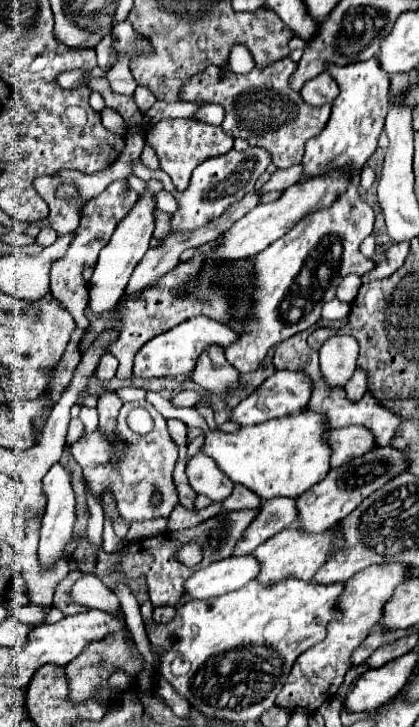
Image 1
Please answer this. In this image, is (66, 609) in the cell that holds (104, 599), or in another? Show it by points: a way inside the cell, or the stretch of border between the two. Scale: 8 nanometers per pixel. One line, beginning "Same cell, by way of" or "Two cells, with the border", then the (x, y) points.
Two cells, with the border (85, 573), (83, 578), (73, 585), (71, 595), (74, 602), (80, 603), (88, 607), (88, 609)

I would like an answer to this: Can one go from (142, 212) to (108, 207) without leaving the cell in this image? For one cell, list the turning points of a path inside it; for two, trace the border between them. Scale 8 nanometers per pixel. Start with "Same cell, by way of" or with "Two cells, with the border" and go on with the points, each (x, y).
Two cells, with the border (93, 266), (97, 264), (99, 253), (111, 240), (117, 225), (129, 213), (133, 205), (137, 203), (139, 195)

